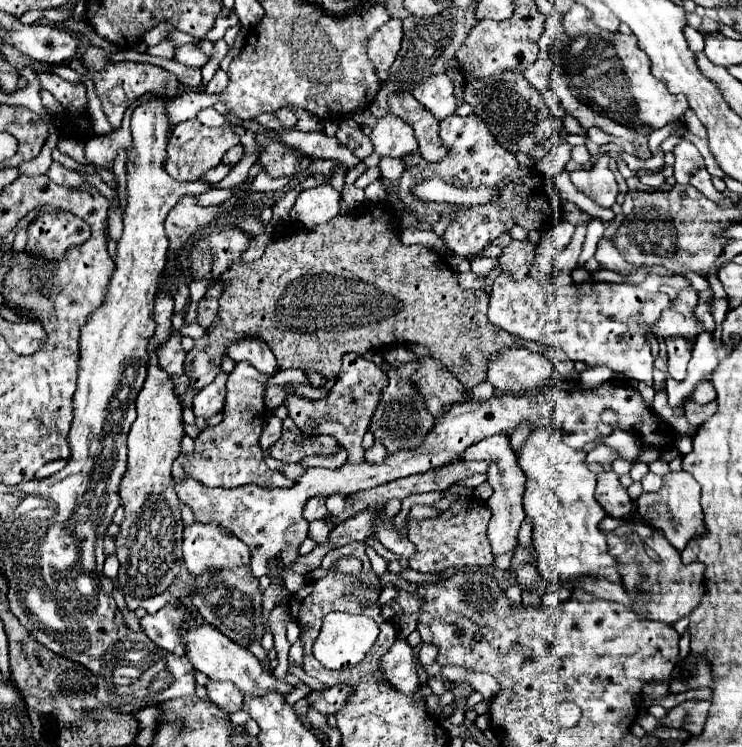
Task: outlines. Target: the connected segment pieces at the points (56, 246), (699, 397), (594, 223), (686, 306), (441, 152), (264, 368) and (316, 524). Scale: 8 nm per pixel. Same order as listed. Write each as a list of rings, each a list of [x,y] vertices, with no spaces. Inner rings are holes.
[[[65,211],[41,213],[27,229],[25,251],[45,261],[59,261],[65,255],[65,249],[81,245],[89,237],[91,229],[81,217]]]
[[[705,381],[705,385],[697,385],[697,393],[693,393],[693,397],[689,397],[697,403],[709,403],[713,401],[713,385],[709,385],[709,381]]]
[[[593,217],[593,219],[587,223],[587,239],[585,239],[585,243],[583,243],[585,247],[583,247],[583,253],[581,253],[581,257],[579,257],[579,265],[585,265],[585,263],[593,257],[595,247],[597,247],[597,243],[599,243],[603,231],[605,231],[605,227],[603,227],[603,221],[601,221],[599,217]]]
[[[693,289],[681,291],[679,297],[673,301],[673,305],[661,313],[657,325],[651,329],[653,335],[655,335],[657,339],[663,339],[663,341],[667,341],[667,339],[671,339],[671,337],[683,337],[683,339],[691,341],[691,345],[693,345],[693,341],[697,339],[697,335],[703,333],[701,323],[695,321],[695,319],[697,319],[697,317],[695,317],[695,303],[697,303],[697,293],[695,293]]]
[[[397,95],[397,97],[389,99],[389,109],[391,109],[393,115],[405,119],[415,129],[415,137],[419,141],[419,153],[421,153],[421,157],[425,161],[441,161],[441,159],[447,157],[449,151],[443,147],[443,143],[439,139],[439,121],[425,107],[421,107],[421,103],[415,97],[411,97],[411,95]]]
[[[257,339],[237,341],[237,345],[233,345],[233,349],[229,349],[229,357],[237,363],[247,361],[265,375],[275,375],[279,371],[271,349],[263,341],[257,341]]]
[[[321,519],[321,521],[311,521],[311,523],[309,523],[309,535],[311,535],[319,545],[327,541],[329,531],[331,531],[331,525],[329,525],[325,519]]]

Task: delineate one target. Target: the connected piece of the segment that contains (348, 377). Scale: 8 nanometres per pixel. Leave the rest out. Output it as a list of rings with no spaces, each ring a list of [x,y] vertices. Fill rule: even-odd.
[[[345,353],[343,369],[337,375],[337,383],[331,387],[325,399],[307,399],[295,393],[287,393],[283,405],[287,407],[289,417],[295,421],[301,433],[333,435],[339,441],[339,445],[347,451],[347,463],[361,463],[365,453],[361,447],[361,441],[369,427],[369,417],[373,415],[377,397],[381,389],[385,387],[385,381],[387,381],[385,373],[373,361],[367,361],[357,353]],[[309,423],[317,423],[317,425],[311,427]]]

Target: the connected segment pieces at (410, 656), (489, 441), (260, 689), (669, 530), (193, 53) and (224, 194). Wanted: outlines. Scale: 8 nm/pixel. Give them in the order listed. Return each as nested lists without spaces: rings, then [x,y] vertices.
[[[397,639],[395,645],[387,651],[381,661],[381,669],[385,671],[385,679],[403,693],[411,693],[419,689],[419,665],[413,653],[413,647],[407,639]]]
[[[505,435],[487,437],[487,439],[471,445],[463,453],[463,460],[491,461],[487,475],[489,475],[489,483],[491,483],[495,493],[487,501],[489,507],[491,507],[491,513],[493,513],[493,517],[489,521],[489,533],[487,535],[489,535],[489,541],[491,541],[493,555],[503,555],[503,553],[513,551],[517,547],[519,525],[525,519],[525,511],[523,511],[523,505],[521,505],[521,497],[523,497],[523,491],[525,491],[525,475],[523,475],[523,471],[517,465],[515,453],[509,447],[509,437],[505,437]]]
[[[195,619],[197,627],[185,633],[185,645],[187,645],[187,657],[193,663],[193,667],[201,673],[205,673],[211,681],[231,681],[241,693],[251,693],[251,695],[265,695],[275,689],[275,675],[271,669],[267,669],[249,649],[233,643],[227,639],[221,631],[215,627],[201,623],[201,619]]]
[[[679,471],[679,473],[667,473],[663,477],[663,485],[661,489],[653,493],[643,492],[637,500],[638,514],[645,519],[645,521],[651,521],[655,527],[659,527],[665,537],[669,539],[669,543],[683,551],[685,543],[699,535],[705,527],[703,527],[703,511],[701,511],[701,503],[699,503],[699,497],[701,497],[701,489],[697,485],[697,481],[693,477],[689,477],[689,473],[685,471]]]
[[[181,45],[175,49],[175,55],[173,59],[177,63],[183,63],[183,65],[193,65],[193,67],[203,67],[209,59],[195,47],[195,45]]]
[[[214,189],[207,193],[197,195],[197,203],[200,206],[212,206],[222,203],[233,196],[233,193],[229,189]]]

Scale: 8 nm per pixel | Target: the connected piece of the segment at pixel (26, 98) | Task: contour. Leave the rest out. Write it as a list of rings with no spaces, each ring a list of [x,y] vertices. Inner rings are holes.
[[[28,68],[18,70],[19,75],[25,77],[28,81],[26,88],[13,93],[7,97],[9,105],[25,105],[32,111],[37,111],[41,115],[47,115],[47,111],[42,105],[40,97],[41,85],[38,79],[35,79],[34,72]]]

